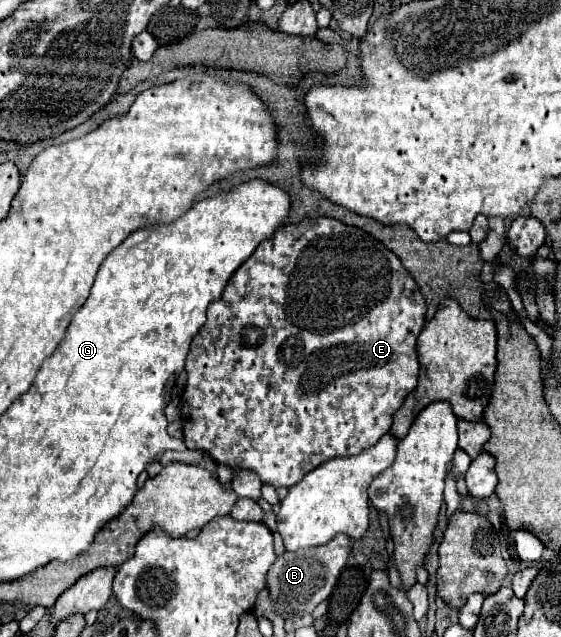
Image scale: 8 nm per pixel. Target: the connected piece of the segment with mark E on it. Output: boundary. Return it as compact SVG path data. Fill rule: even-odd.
M319 217L315 221L301 221L297 225L285 225L281 231L275 231L271 239L261 243L255 249L255 255L243 263L229 279L223 295L219 301L213 301L207 307L207 321L195 335L185 371L189 375L187 387L183 391L183 437L189 449L199 449L211 455L213 461L225 465L233 473L237 471L253 471L261 477L261 483L279 487L291 487L303 479L307 471L313 471L317 465L331 457L349 457L371 449L389 429L393 413L401 407L403 399L415 389L417 385L417 353L415 343L425 325L425 301L401 265L399 257L389 251L381 241L373 239L369 233L349 227L337 219Z

